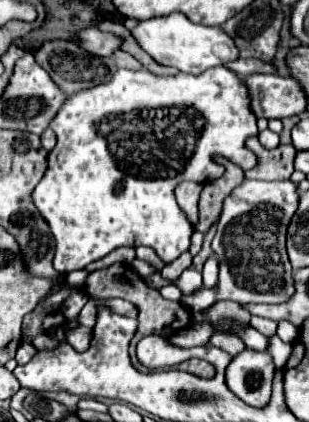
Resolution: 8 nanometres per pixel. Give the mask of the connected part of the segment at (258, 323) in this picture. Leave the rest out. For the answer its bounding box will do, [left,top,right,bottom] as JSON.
[251,317,277,337]

